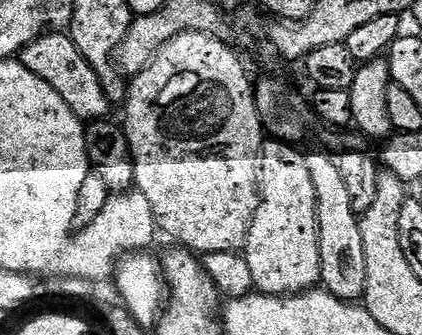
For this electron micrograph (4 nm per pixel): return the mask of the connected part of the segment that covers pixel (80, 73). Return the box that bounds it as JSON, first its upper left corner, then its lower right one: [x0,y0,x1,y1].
[20,33,110,121]

